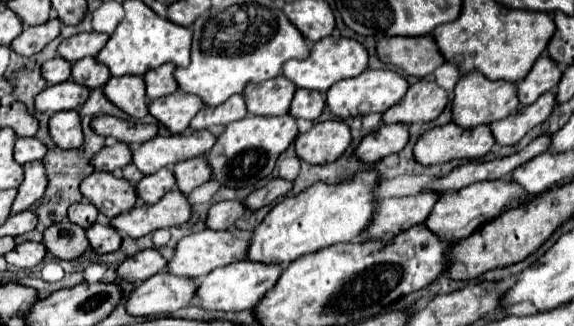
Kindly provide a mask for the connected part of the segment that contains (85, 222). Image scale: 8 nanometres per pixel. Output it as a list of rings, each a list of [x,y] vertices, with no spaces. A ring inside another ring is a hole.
[[[80,201],[68,207],[68,219],[80,225],[82,229],[88,229],[90,225],[94,225],[96,217],[98,217],[98,209],[90,201]]]

